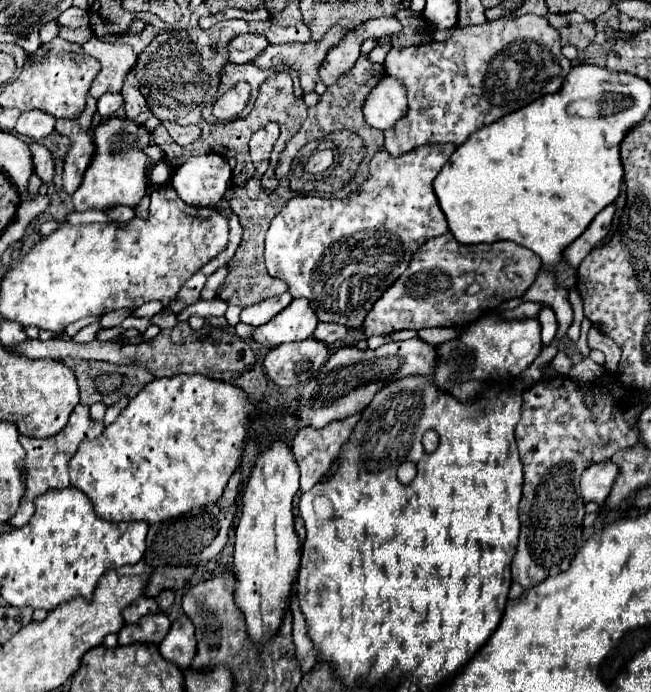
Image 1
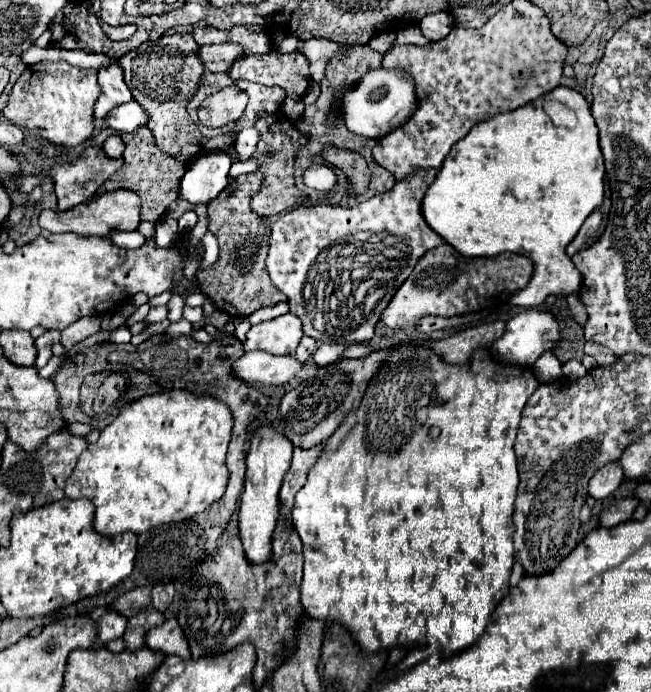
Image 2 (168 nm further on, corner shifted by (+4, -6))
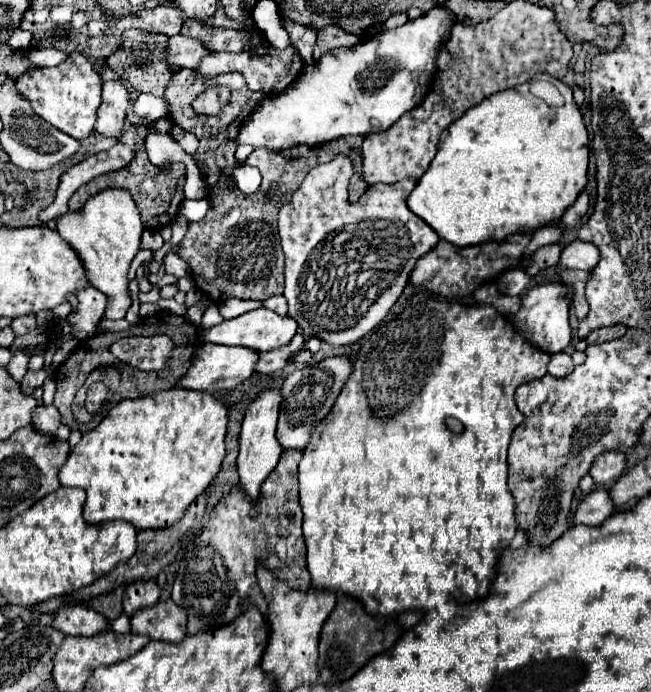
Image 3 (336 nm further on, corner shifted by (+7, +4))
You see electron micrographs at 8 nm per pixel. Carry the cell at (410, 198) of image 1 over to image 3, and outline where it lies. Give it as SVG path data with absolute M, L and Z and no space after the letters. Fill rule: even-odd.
M339 155L337 159L333 159L333 161L329 161L329 163L317 165L315 169L309 171L307 179L305 179L303 185L295 191L295 195L291 197L291 201L289 201L287 205L283 205L281 211L279 211L279 235L281 235L283 253L285 253L285 293L283 293L283 295L285 295L287 303L289 303L289 315L291 315L291 319L297 321L299 331L301 331L303 335L309 335L309 339L305 341L305 349L307 349L309 353L313 353L313 355L321 349L321 341L325 341L325 343L329 343L329 345L333 345L333 347L343 347L343 345L357 343L363 335L367 335L373 327L377 327L377 325L383 321L383 317L389 313L389 309L393 307L393 303L401 297L401 293L403 293L403 289L405 289L405 285L407 285L407 281L409 281L409 277L411 277L411 271L413 271L417 259L423 257L425 253L429 253L429 251L437 245L437 241L439 241L437 233L433 233L433 229L429 229L429 225L425 225L415 213L411 213L411 209L407 209L407 195L409 195L409 193L413 191L413 187L415 187L415 183L413 183L411 179L399 181L399 183L393 183L393 185L385 185L385 183L373 185L373 187L369 187L369 189L361 195L361 199L359 199L357 203L347 203L347 181L349 181L351 175L353 175L353 169L351 169L351 159L349 159L347 155ZM371 275L375 275L375 289L373 289L373 293L361 293L361 287L367 285L367 281L371 279Z

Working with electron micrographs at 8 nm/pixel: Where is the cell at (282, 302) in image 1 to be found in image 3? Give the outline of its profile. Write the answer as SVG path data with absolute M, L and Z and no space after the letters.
M283 295L277 297L269 297L269 301L265 301L265 307L279 313L279 315L287 315L287 301Z

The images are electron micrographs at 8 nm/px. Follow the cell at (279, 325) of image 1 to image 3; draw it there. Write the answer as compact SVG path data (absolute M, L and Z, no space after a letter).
M261 307L253 313L245 313L239 315L235 319L223 321L207 331L201 333L203 341L207 343L219 343L219 345L239 345L239 347L249 347L253 351L271 351L271 349L279 349L283 345L287 345L297 333L297 321L293 321L291 317L277 317L277 313Z

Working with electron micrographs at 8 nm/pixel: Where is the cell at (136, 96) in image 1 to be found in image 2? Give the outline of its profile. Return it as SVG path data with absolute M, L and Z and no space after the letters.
M142 125L140 129L136 129L134 133L120 133L122 141L126 143L126 151L124 151L124 167L120 167L100 189L96 195L106 193L106 191L114 191L114 189L130 189L134 193L140 195L142 199L142 219L144 221L152 221L156 223L168 209L168 205L172 201L178 199L178 187L180 187L180 177L184 175L186 167L172 159L170 155L164 155L162 151L158 151L156 143L154 143L154 135L152 131Z

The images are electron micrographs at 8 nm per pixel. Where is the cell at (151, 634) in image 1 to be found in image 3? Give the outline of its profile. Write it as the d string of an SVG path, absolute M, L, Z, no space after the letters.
M139 579L125 587L123 607L125 613L131 617L137 609L155 605L159 601L159 585L155 579Z

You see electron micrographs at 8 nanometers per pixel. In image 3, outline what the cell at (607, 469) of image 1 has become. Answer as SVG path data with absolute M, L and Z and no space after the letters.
M607 451L603 455L597 455L589 475L595 483L609 483L623 475L625 471L625 455L619 451Z

